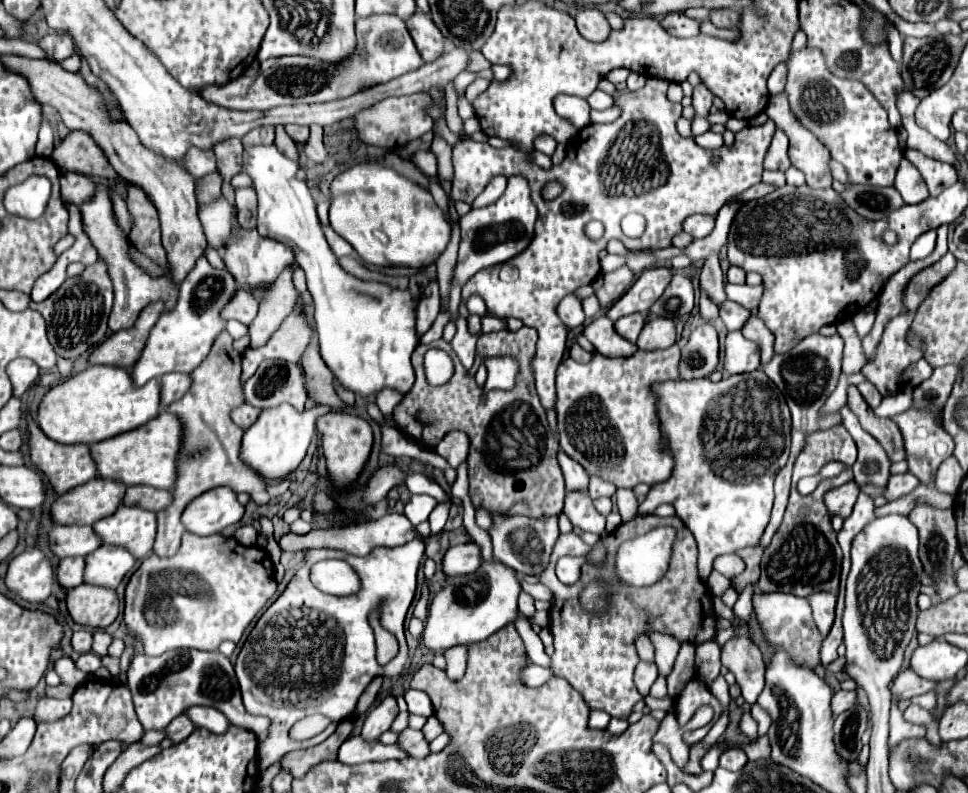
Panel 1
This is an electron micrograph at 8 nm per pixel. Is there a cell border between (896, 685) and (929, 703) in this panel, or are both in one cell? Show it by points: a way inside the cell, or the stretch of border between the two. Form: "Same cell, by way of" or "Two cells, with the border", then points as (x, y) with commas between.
Two cells, with the border (909, 703), (910, 699), (914, 698), (915, 696), (920, 696), (921, 694), (926, 694), (927, 692), (934, 691)

